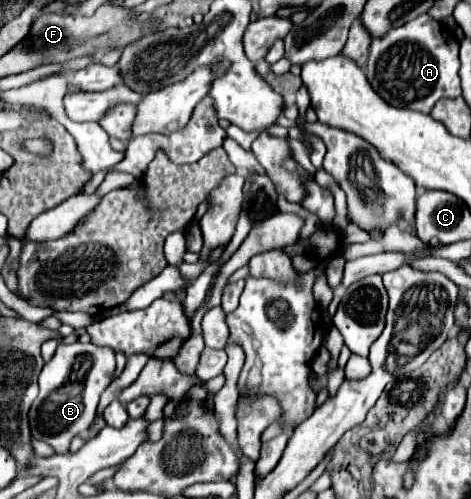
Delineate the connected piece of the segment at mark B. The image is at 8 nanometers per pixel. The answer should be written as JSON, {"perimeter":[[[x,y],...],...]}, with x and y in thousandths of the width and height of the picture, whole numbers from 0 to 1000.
{"perimeter":[[[127,689],[110,721],[89,737],[81,754],[85,790],[59,830],[68,878],[93,882],[123,910],[149,906],[153,878],[191,858],[204,834],[212,790],[238,766],[242,737],[246,721],[234,697],[208,697],[200,689]]]}

